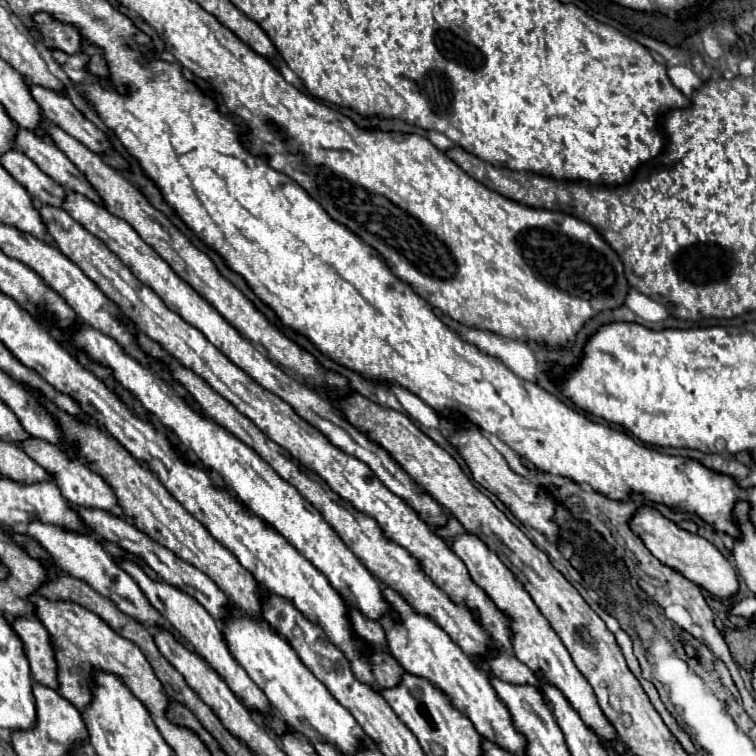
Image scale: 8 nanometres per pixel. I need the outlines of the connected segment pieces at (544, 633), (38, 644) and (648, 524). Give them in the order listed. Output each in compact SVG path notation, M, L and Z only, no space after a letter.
M447 515L451 519L451 523L447 523L447 527L443 527L443 531L435 531L449 547L451 551L455 551L455 555L459 555L459 559L465 563L471 579L475 585L479 585L487 597L497 605L497 609L501 613L505 613L509 617L509 629L511 629L511 643L513 643L513 653L515 657L525 663L529 669L533 671L541 671L545 675L545 679L549 683L553 683L555 687L561 689L561 693L569 699L569 703L573 705L573 709L581 715L581 719L603 739L603 743L611 749L611 739L615 737L615 727L607 721L607 717L603 715L603 711L597 705L597 697L593 693L593 687L587 683L587 679L581 675L581 671L575 667L569 651L565 649L565 645L561 643L561 639L557 637L557 633L551 629L549 621L541 615L539 607L535 607L531 595L527 595L523 583L519 583L519 579L515 579L513 571L507 569L503 565L503 561L487 549L487 545L477 537L471 535L471 531L467 531L459 519L455 519L453 515Z
M15 617L11 621L11 627L19 635L29 667L31 667L31 677L37 683L43 683L51 689L57 687L57 665L55 665L55 655L53 647L49 643L49 635L45 627L37 619L23 619Z
M643 507L637 511L637 515L631 519L631 529L635 535L639 535L645 543L645 547L665 565L677 569L683 573L689 581L697 583L699 587L707 589L711 595L719 599L731 599L739 593L739 573L737 569L729 563L727 557L721 555L721 551L711 545L707 539L689 533L681 527L677 527L673 521L665 519L657 509L653 507Z

